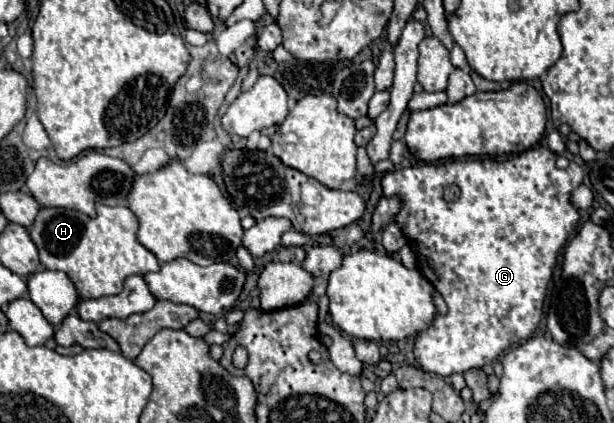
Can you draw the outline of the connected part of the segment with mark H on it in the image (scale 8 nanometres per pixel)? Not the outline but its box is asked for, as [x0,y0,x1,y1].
[27,204,159,298]

